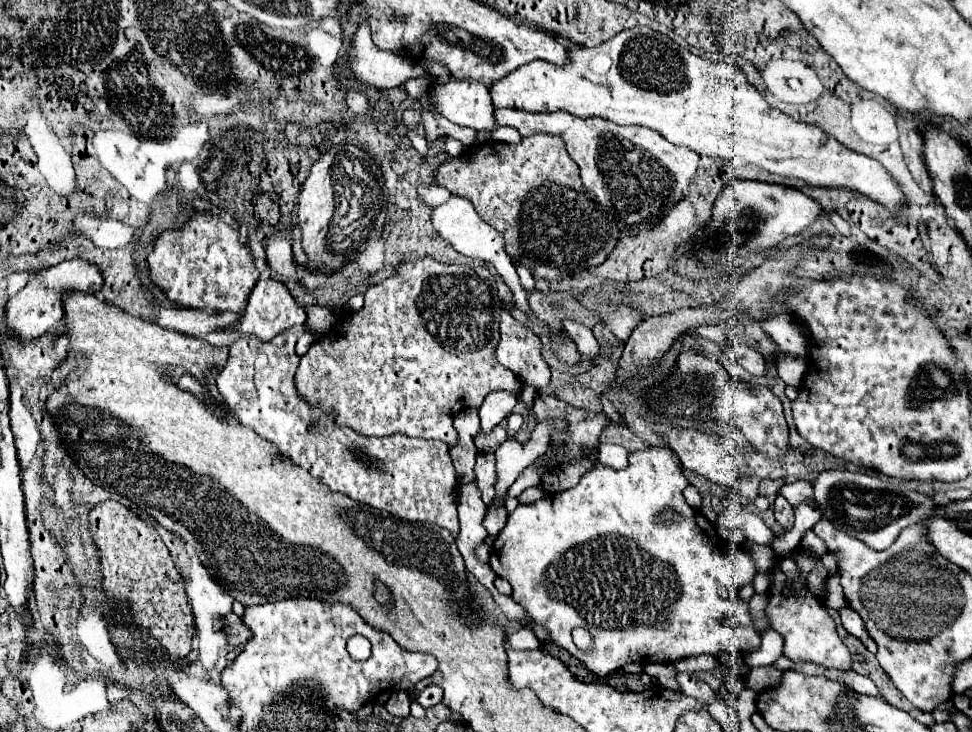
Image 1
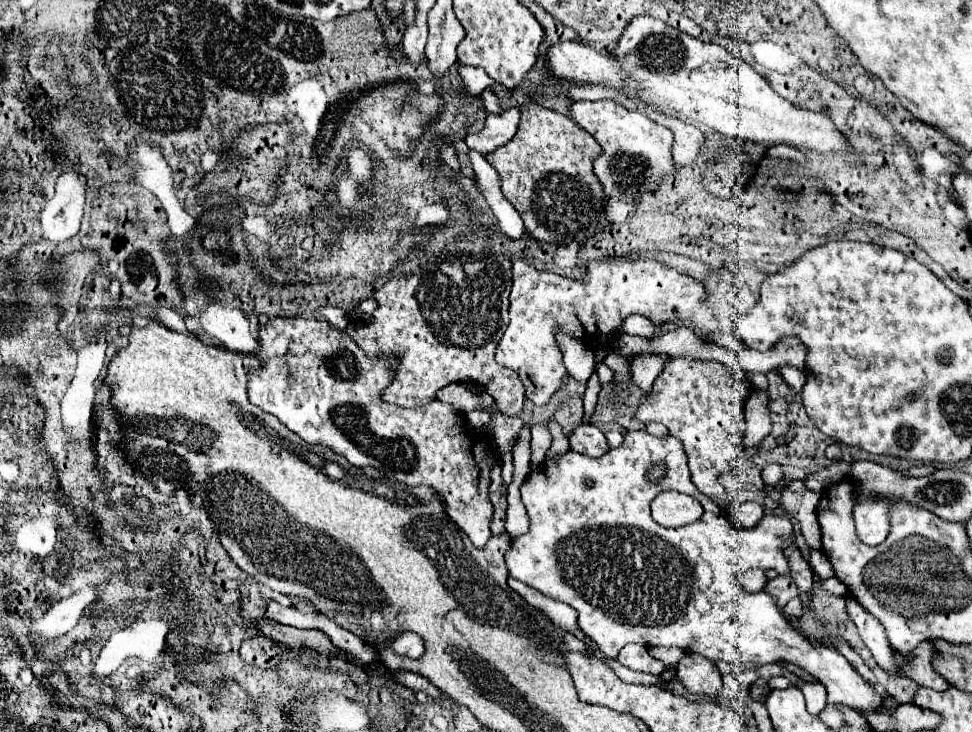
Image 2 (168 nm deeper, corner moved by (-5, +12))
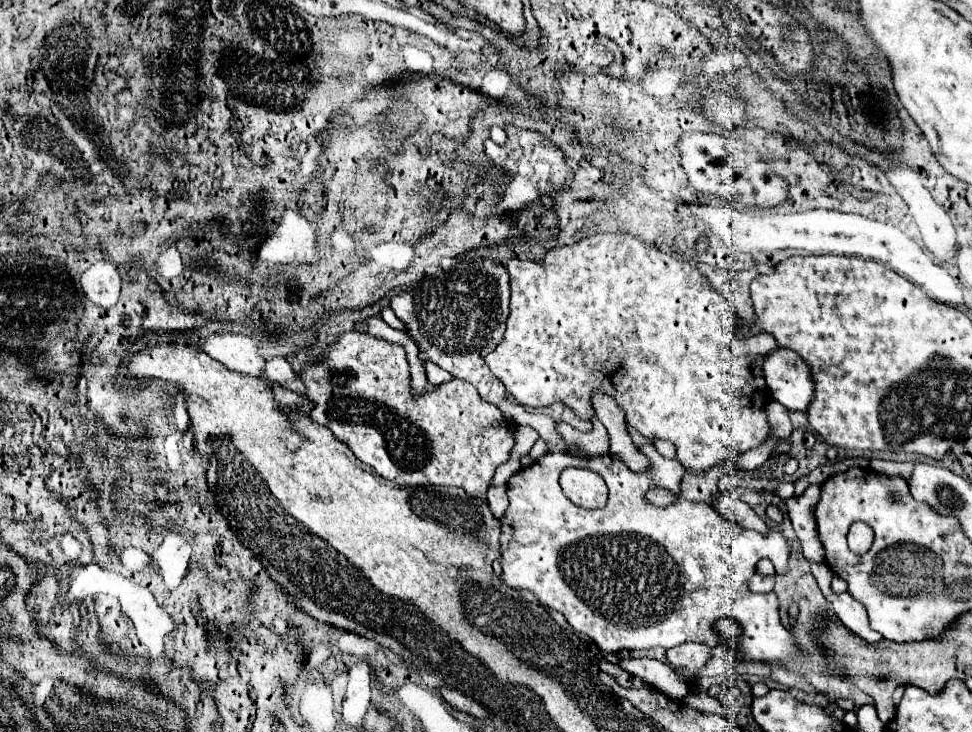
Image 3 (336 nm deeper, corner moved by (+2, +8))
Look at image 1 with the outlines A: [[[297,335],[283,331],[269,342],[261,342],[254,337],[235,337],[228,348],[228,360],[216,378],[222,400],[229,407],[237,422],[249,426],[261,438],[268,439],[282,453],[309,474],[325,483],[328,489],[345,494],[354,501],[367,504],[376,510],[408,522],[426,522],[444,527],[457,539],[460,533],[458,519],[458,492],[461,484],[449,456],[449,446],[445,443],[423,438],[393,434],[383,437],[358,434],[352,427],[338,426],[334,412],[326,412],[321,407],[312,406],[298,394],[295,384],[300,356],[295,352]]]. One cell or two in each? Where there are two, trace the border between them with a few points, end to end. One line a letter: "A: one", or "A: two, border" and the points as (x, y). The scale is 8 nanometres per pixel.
A: one

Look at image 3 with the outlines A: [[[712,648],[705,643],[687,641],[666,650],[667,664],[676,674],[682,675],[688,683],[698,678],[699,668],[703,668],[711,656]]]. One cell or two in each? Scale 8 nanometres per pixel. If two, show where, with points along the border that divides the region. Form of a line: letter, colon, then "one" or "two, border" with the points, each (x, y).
A: one

